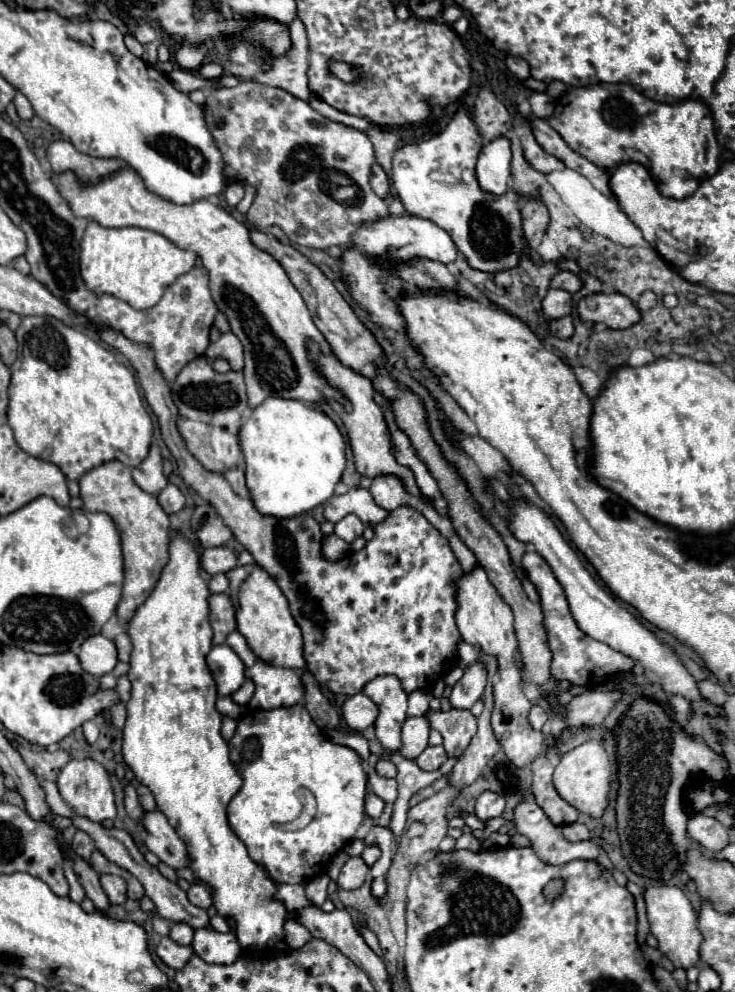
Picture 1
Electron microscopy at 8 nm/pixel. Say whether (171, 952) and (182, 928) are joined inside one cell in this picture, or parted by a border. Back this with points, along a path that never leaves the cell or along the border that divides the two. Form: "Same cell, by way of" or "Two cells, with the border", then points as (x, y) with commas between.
Two cells, with the border (169, 936), (171, 939), (173, 939), (174, 942), (179, 943), (179, 945), (191, 946)

